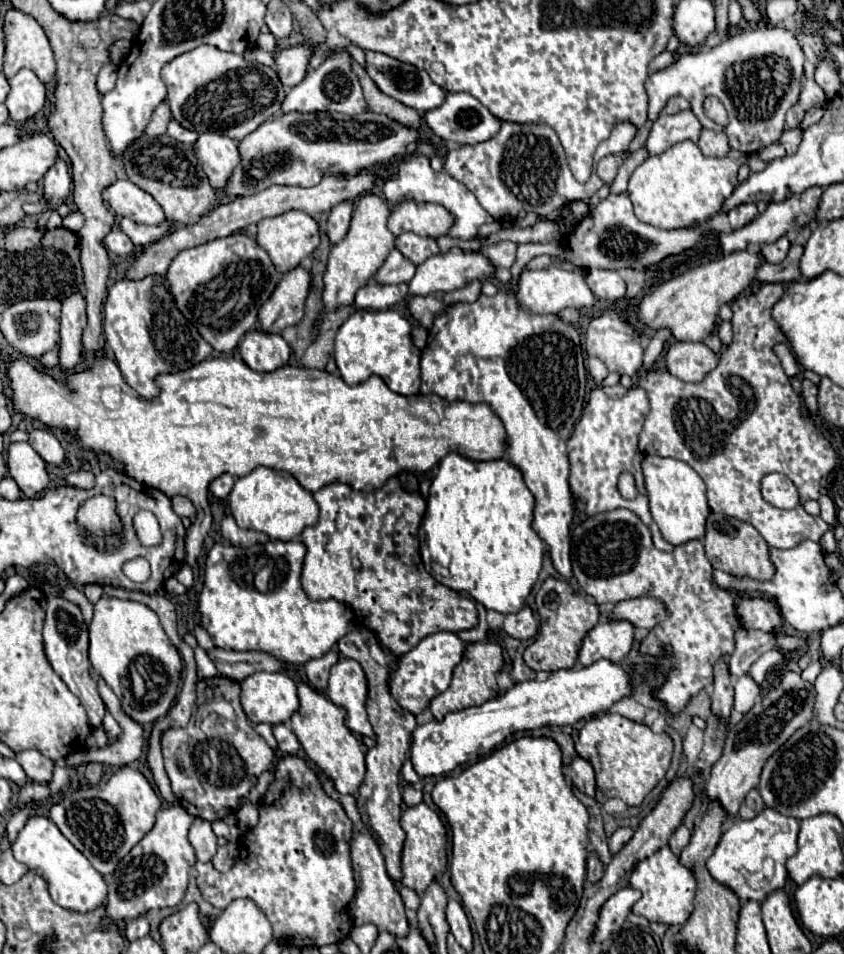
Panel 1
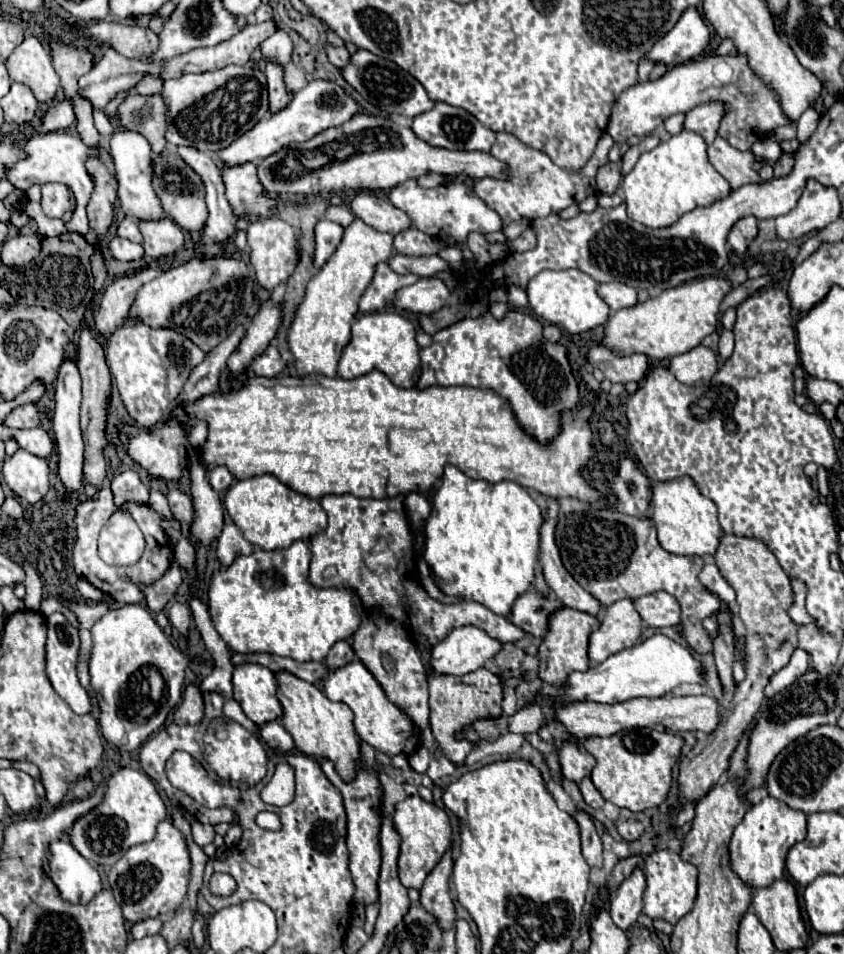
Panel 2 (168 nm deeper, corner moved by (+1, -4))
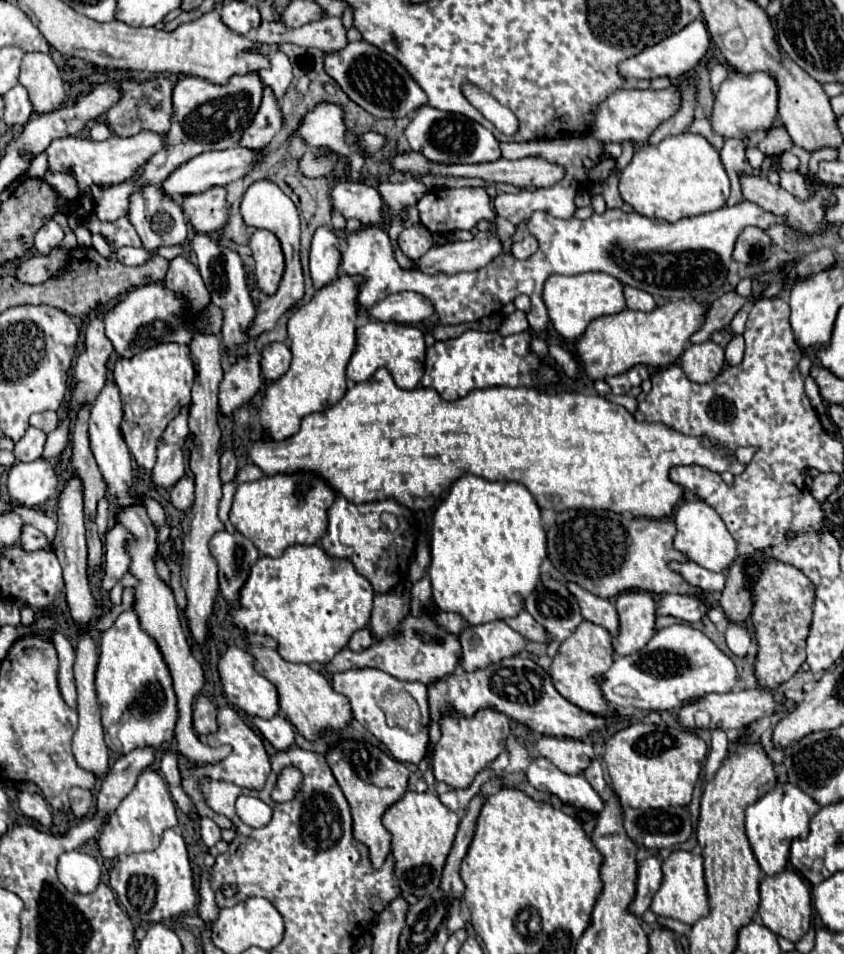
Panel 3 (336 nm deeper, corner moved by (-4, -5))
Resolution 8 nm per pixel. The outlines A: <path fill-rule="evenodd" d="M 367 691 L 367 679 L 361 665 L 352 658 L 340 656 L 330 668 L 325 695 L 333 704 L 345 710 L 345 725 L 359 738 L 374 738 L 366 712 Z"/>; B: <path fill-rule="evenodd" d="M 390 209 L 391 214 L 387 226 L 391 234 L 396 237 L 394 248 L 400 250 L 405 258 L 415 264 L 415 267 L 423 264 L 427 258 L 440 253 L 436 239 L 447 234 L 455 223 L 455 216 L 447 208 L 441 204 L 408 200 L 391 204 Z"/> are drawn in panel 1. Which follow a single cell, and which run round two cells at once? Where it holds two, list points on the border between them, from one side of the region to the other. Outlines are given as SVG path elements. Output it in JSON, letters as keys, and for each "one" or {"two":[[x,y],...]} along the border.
{"A":"one","B":{"two":[[396,237],[405,231],[412,231],[423,236],[436,238]]}}

